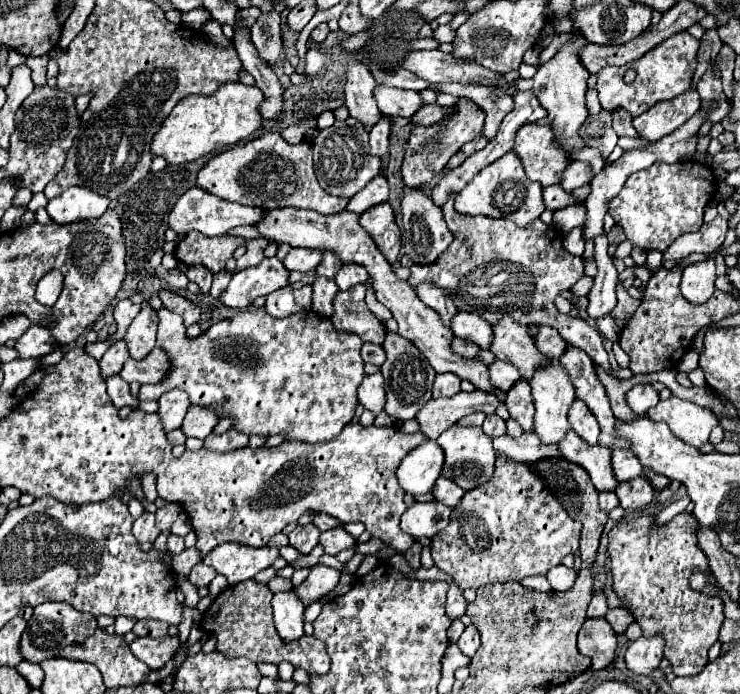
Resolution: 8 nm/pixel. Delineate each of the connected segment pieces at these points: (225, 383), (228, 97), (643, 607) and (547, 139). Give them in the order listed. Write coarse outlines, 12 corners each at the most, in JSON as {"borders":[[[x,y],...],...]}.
{"borders":[[[238,311],[190,341],[164,383],[246,435],[322,443],[358,405],[362,341],[314,311]],[[226,83],[180,99],[150,143],[182,165],[262,125],[262,91]],[[618,521],[612,587],[674,675],[708,663],[720,599],[688,587],[708,571],[698,521]],[[542,123],[516,133],[514,153],[542,187],[560,183],[566,151]]]}

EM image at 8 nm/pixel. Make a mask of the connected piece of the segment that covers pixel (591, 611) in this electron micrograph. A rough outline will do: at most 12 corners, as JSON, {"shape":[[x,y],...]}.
{"shape":[[596,591],[588,607],[588,617],[604,617],[606,595]]}

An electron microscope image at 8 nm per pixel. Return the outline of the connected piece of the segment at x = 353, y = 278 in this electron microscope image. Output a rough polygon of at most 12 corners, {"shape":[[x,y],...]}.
{"shape":[[342,265],[334,275],[338,289],[366,283],[362,265]]}

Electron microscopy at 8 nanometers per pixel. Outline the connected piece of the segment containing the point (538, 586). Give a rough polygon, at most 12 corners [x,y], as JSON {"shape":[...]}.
{"shape":[[532,575],[520,585],[534,591],[552,591],[544,575]]}

